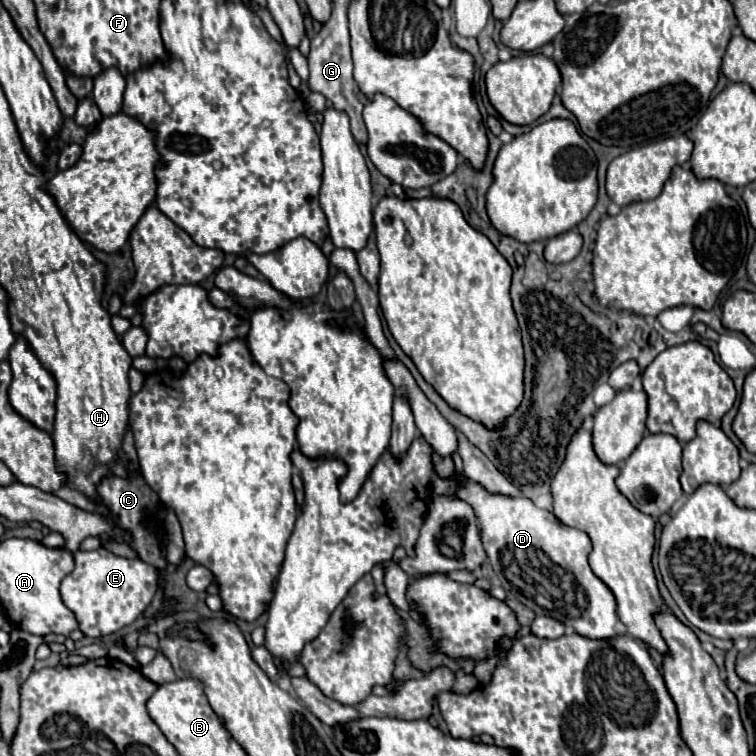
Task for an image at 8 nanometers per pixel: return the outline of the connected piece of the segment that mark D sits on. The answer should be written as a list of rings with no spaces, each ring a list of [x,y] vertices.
[[[463,479],[463,487],[455,493],[477,509],[481,521],[481,537],[495,575],[501,585],[535,615],[547,615],[573,627],[589,639],[615,637],[615,597],[609,587],[593,575],[587,555],[591,553],[589,537],[573,527],[561,525],[551,511],[539,509],[527,497],[491,495],[481,485]]]

